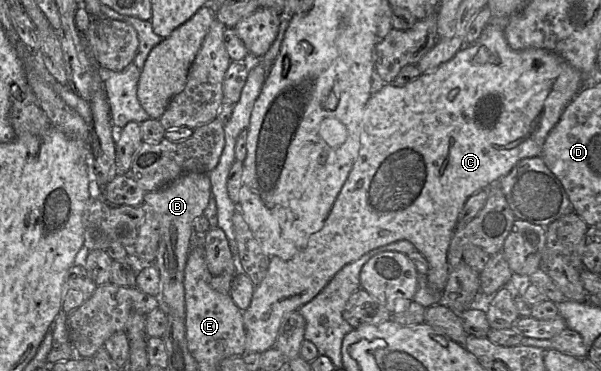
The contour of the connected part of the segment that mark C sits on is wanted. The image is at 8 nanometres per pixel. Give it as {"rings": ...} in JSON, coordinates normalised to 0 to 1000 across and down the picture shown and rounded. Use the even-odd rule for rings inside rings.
{"rings":[[[815,62],[809,67],[799,100],[785,119],[772,121],[759,148],[729,183],[700,199],[692,216],[659,232],[642,224],[627,251],[621,253],[609,280],[601,326],[601,375],[596,426],[584,466],[572,493],[537,615],[524,628],[511,663],[483,701],[461,690],[451,693],[449,714],[436,760],[423,779],[414,827],[404,838],[404,868],[409,895],[409,946],[438,951],[459,930],[464,887],[471,863],[488,838],[517,811],[549,760],[549,755],[577,712],[582,712],[614,677],[664,647],[684,652],[714,706],[710,757],[724,787],[737,787],[744,763],[747,712],[744,701],[747,660],[760,609],[762,585],[780,531],[802,509],[812,509],[842,474],[869,429],[899,420],[903,388],[930,326],[945,280],[972,235],[972,208],[965,191],[952,181],[928,148],[899,129],[854,135],[845,121],[839,81]]]}

